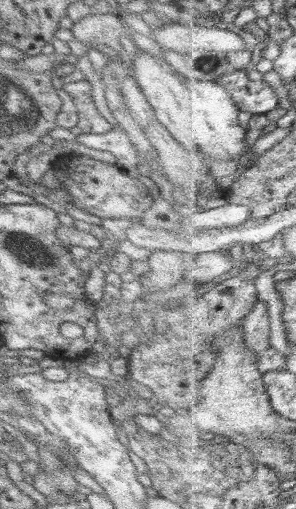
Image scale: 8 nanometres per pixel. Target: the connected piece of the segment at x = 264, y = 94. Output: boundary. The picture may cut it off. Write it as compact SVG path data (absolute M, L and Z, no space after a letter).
M238 69L234 73L222 76L218 81L221 81L222 85L230 91L235 104L239 105L240 110L251 114L266 114L266 112L274 110L280 100L278 100L276 94L270 94L270 84L254 82L254 80L248 78L248 75L249 73L246 69Z

